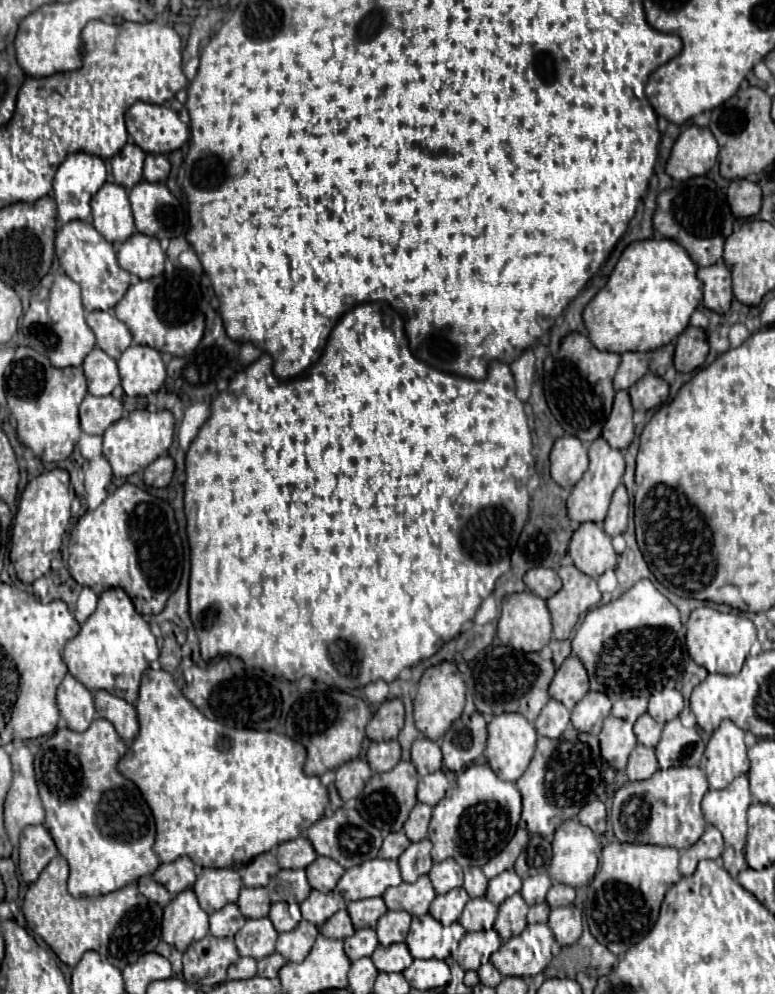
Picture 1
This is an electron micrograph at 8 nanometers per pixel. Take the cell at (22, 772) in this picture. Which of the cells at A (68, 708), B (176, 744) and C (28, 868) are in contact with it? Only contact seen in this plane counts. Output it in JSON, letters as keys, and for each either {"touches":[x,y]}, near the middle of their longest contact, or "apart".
{"A":"apart","B":"apart","C":{"touches":[21,833]}}

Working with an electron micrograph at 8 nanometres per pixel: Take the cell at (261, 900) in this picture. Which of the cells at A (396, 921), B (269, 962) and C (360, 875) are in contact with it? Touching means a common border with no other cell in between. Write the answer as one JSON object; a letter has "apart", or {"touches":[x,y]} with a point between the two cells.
{"A":"apart","B":"apart","C":"apart"}

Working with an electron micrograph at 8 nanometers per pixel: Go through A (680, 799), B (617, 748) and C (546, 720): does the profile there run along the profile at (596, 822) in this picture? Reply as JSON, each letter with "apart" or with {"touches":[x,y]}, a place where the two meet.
{"A":{"touches":[607,815]},"B":"apart","C":"apart"}

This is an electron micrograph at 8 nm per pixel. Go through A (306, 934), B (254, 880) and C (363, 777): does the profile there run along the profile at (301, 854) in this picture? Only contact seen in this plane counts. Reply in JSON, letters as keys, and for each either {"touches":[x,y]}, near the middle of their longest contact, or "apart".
{"A":"apart","B":{"touches":[277,859]},"C":"apart"}

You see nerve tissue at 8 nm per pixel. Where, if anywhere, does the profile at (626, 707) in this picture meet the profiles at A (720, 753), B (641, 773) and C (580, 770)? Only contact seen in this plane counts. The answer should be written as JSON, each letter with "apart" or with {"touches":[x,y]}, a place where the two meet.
{"A":"apart","B":"apart","C":"apart"}

